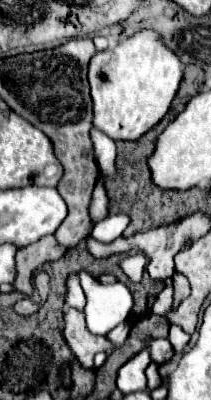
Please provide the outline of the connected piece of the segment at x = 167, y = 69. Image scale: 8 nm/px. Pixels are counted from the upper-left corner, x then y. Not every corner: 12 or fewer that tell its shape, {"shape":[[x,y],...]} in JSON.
{"shape":[[155,30],[89,62],[93,124],[137,140],[171,108],[183,62]]}

